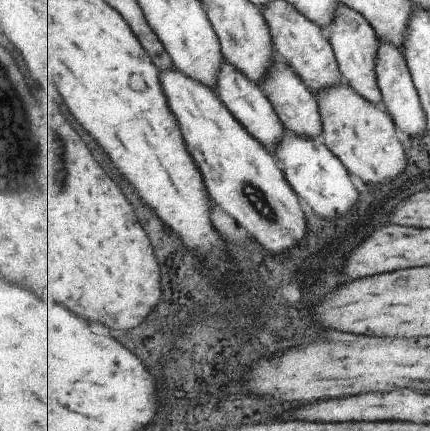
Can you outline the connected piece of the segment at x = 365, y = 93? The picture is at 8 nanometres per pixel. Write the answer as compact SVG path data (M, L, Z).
M339 5L333 22L328 27L328 40L332 42L340 64L343 80L352 85L366 100L383 106L382 93L380 92L376 76L376 55L379 49L379 38L372 23L355 10L346 5Z

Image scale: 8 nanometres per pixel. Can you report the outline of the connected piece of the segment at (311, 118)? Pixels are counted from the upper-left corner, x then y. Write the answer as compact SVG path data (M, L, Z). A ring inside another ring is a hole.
M279 56L275 60L277 61L274 61L272 67L268 69L268 76L260 84L260 87L276 109L281 123L286 130L292 131L294 134L309 139L322 139L324 122L316 94L310 90L306 81L285 60Z

